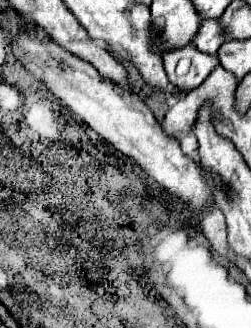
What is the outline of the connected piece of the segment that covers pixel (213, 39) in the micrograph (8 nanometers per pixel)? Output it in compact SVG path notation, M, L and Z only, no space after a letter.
M203 20L191 42L195 44L197 50L205 54L217 54L219 46L225 42L225 34L217 20Z

